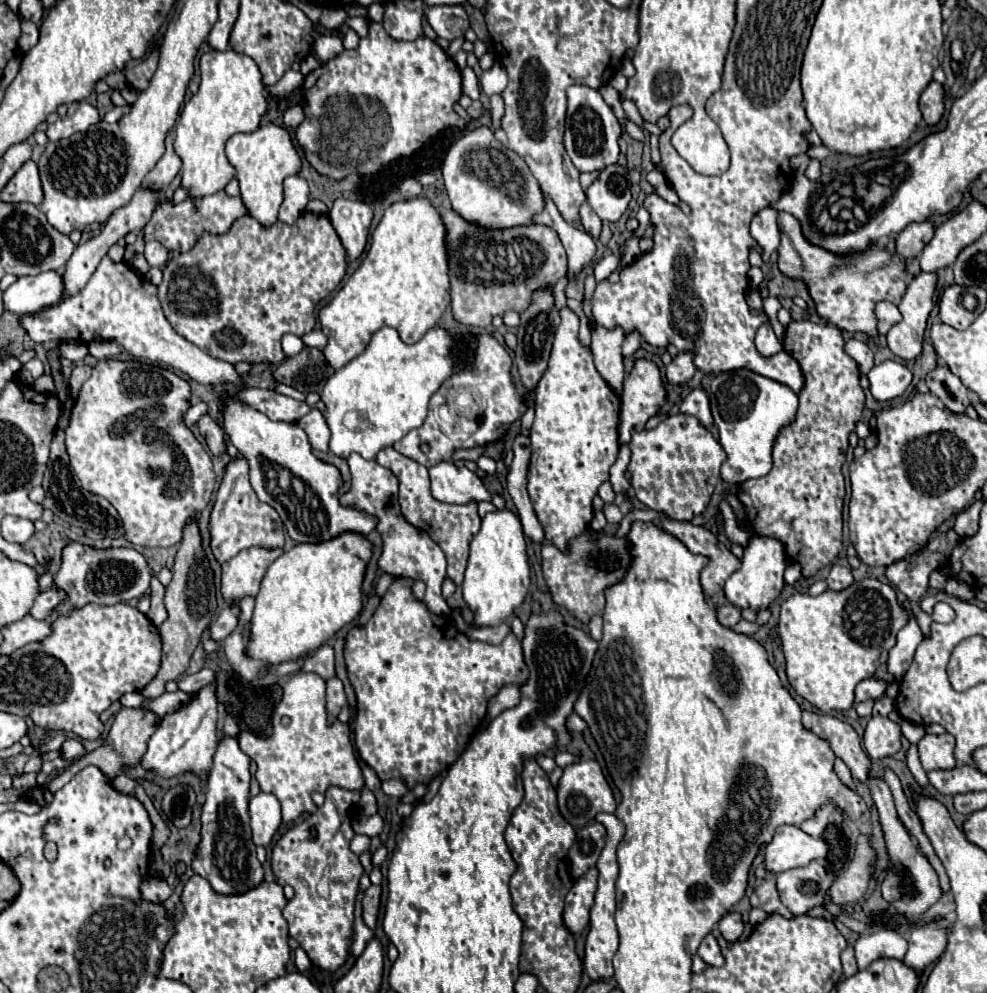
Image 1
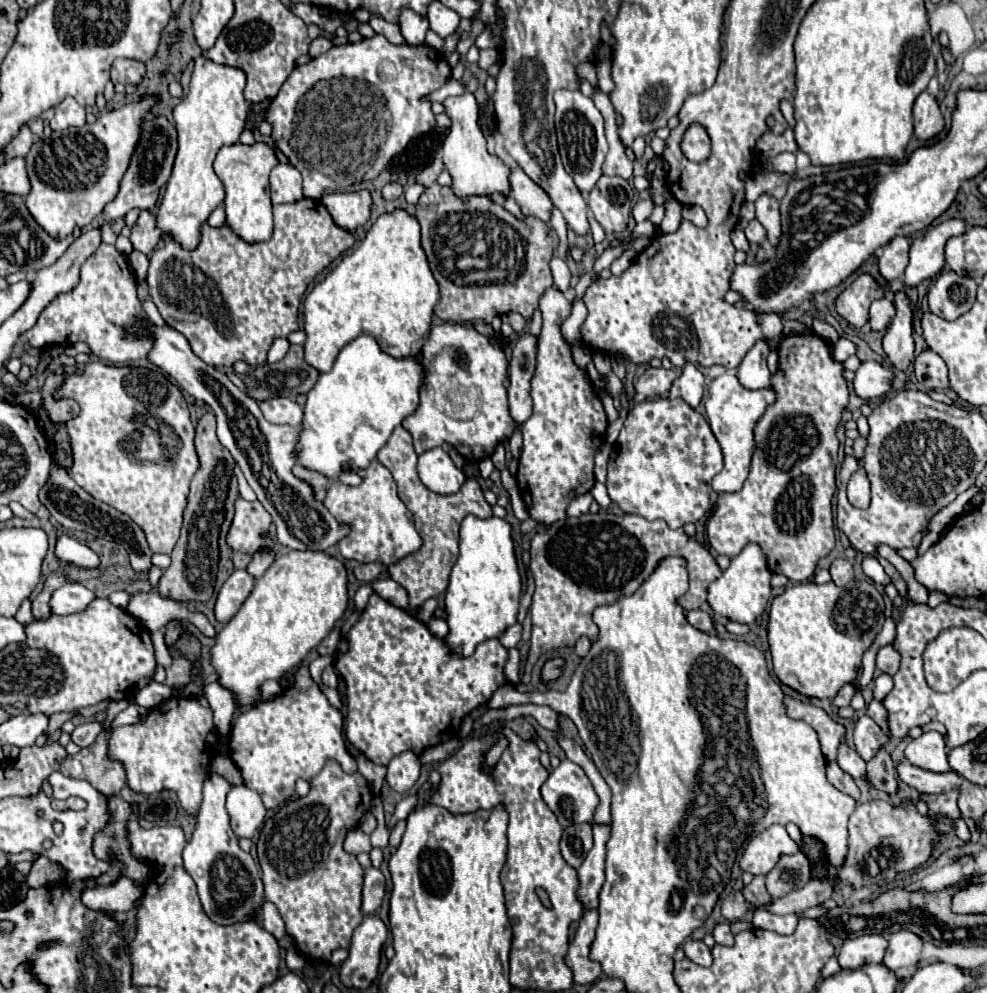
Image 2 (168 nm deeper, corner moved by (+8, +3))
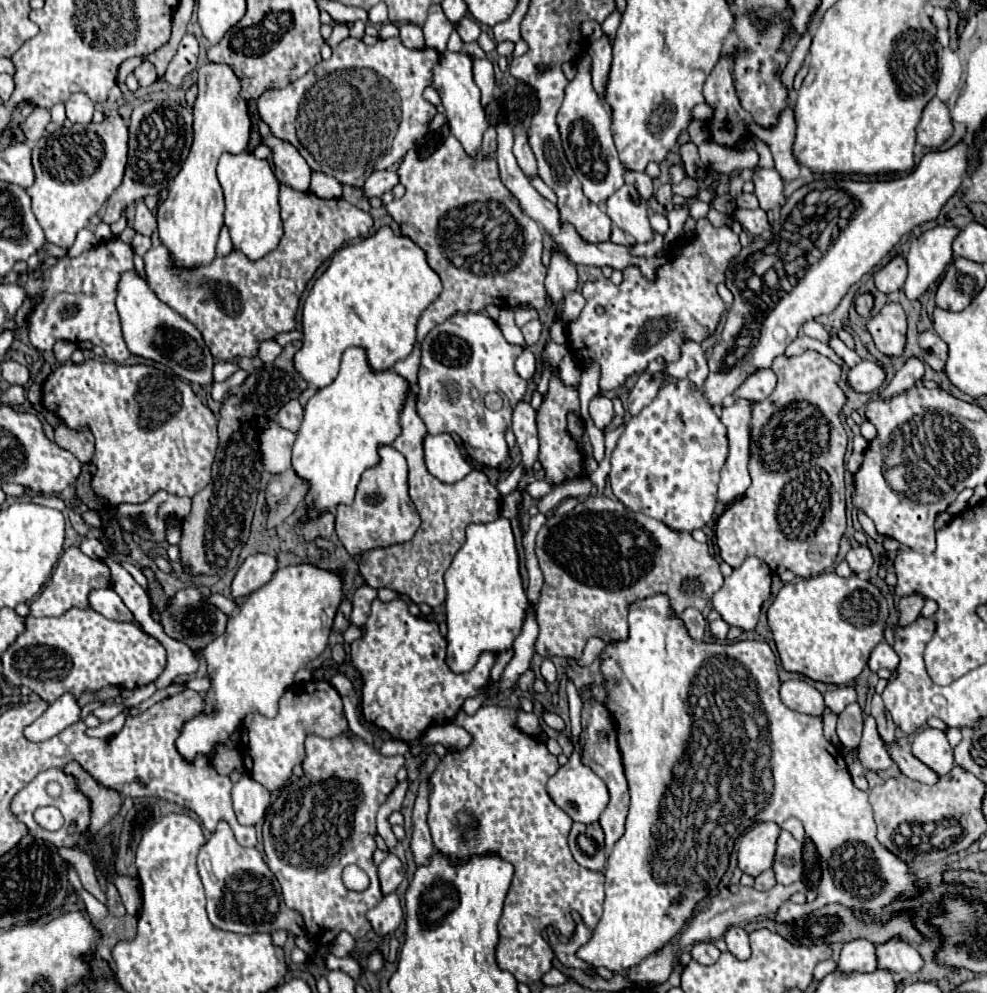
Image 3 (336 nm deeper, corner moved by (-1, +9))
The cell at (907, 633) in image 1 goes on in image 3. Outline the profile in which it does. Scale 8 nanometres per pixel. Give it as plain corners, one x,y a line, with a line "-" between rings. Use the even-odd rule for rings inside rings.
881,641
881,643
873,649
873,653
869,655
869,661
867,661
867,665
869,665
869,669
871,669
873,673
875,673
877,669
881,669
881,667
893,671
893,669
897,667
897,663
899,663
897,653
895,653
893,647
891,647
889,643
885,643
885,641

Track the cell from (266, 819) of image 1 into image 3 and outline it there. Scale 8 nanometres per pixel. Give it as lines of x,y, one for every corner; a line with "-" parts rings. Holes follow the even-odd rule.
243,775
231,791
233,809
241,825
255,825
265,817
267,807
271,805
271,795
261,783
253,781
249,775

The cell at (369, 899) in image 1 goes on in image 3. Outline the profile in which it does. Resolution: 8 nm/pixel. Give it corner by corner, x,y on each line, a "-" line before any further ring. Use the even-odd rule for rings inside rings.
391,851
387,853
385,861
379,865
379,881
381,881
381,891
383,895
389,895
397,889
397,885
403,881
403,863
399,861
397,855

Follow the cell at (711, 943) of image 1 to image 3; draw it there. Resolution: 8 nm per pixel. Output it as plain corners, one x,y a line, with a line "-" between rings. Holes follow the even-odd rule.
697,943
691,949
691,957
701,965
713,965
719,959
719,949
713,943

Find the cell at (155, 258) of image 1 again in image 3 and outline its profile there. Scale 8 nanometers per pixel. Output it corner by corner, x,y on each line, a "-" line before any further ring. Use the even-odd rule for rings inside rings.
143,201
137,203
137,209
135,209
135,221
133,221
133,229
137,233
143,233
147,237
153,235
153,231
157,229
157,221
155,221
155,215
147,209
147,205

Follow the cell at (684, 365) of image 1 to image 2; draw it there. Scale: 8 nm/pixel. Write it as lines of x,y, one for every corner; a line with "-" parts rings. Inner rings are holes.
646,367
644,373
638,377
636,381
636,395
634,395
634,403
644,401
646,397
656,397
656,395
664,395
670,391
672,381
680,375
678,369
664,369
664,367

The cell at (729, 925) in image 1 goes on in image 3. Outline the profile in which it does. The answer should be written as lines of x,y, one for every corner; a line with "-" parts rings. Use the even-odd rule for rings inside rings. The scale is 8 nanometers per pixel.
731,927
727,933
725,933
725,943
729,947
729,953
733,953
737,959
745,961
749,959
751,955
751,949
749,949
749,935
743,927

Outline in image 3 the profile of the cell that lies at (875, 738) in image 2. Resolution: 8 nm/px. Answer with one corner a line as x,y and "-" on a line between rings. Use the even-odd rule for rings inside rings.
869,715
865,717
865,727
863,727
863,737
861,743
857,747
857,759
861,761
861,765
869,771
881,771
881,769
889,769
893,765
883,739
877,733
877,725
875,719

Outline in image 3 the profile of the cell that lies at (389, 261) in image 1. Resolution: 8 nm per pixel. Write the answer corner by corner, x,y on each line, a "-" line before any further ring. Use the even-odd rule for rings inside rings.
381,227
373,237
367,237
355,245
347,245
335,253
327,271
315,279
309,297
303,305
303,345
293,357
295,371
317,389
333,383
339,371
339,361
345,349
365,349
371,371
387,371
397,361
405,359
415,345
415,327
431,301
441,293
441,279
429,267
425,253
407,237
395,235
389,227

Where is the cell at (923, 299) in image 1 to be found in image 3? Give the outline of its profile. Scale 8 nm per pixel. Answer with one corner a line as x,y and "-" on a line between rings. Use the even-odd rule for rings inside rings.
909,359
897,371
897,375
891,379
891,383
887,385
887,389
882,390
881,396
883,399
887,399
899,395
899,393
911,389
921,379
923,379
923,363
919,359

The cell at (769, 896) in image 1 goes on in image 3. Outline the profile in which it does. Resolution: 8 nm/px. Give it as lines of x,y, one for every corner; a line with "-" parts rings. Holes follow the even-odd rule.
767,869
767,871
763,871
761,875
755,877
755,889
757,889
757,891
767,891
767,889
771,889
775,883
777,883
777,881
775,881
775,875
773,875
771,869

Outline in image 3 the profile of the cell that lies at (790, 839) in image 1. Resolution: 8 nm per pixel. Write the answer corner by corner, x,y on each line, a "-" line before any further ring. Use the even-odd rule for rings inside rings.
755,823
741,839
737,847
737,867
757,877
761,871
769,869
775,855
775,843
779,835
777,823

